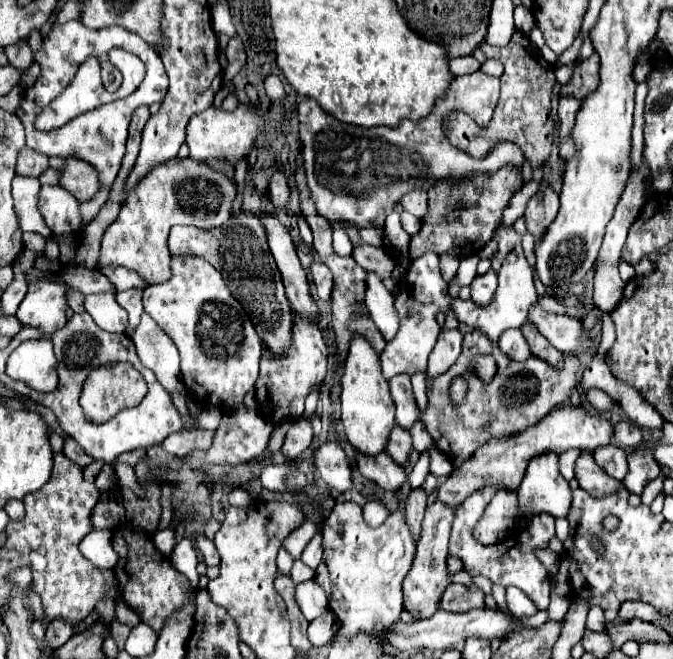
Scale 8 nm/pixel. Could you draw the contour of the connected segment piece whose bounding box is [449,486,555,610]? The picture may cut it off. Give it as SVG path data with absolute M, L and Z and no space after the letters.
M485 486L483 490L471 494L455 512L455 522L453 522L453 532L451 532L451 542L449 542L449 552L459 556L465 564L465 570L471 576L487 576L493 584L501 584L501 586L517 586L521 588L535 604L537 610L547 610L549 606L549 592L551 592L551 580L549 574L545 570L545 566L535 558L533 550L535 548L545 548L543 544L549 544L549 540L555 534L555 518L549 514L537 514L533 516L533 520L529 520L525 530L515 532L509 540L501 542L501 544L493 544L493 546L483 546L481 542L477 542L473 538L473 526L479 522L479 518L483 516L485 506L489 504L489 500L499 492L499 486Z

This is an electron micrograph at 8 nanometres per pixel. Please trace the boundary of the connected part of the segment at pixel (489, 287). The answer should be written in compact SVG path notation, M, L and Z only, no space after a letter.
M493 268L483 274L483 276L477 276L471 284L471 300L479 306L487 306L491 300L493 300L493 294L495 294L495 288L497 288L497 272L493 272Z

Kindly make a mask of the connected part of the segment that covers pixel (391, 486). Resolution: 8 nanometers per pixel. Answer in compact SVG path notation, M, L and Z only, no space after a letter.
M381 452L379 456L371 458L365 454L357 454L357 468L363 478L375 482L383 490L399 490L405 482L405 470L393 462L391 456Z

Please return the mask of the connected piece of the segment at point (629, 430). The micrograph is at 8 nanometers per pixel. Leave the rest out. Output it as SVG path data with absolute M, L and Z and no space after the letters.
M621 420L615 424L615 444L619 448L635 448L641 444L643 440L643 434L641 434L641 428L633 422L627 422L627 420Z

